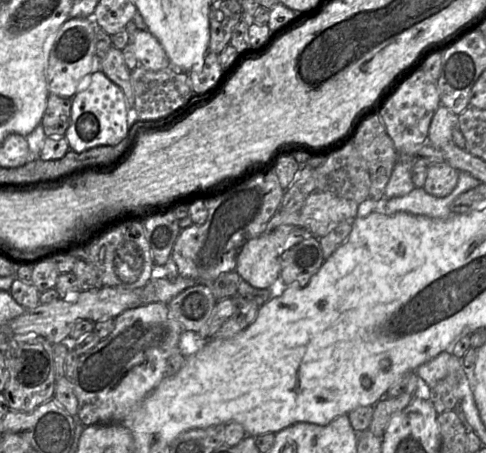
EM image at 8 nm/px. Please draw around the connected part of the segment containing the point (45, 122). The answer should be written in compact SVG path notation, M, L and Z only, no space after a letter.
M49 94L41 125L44 134L49 136L63 136L70 124L72 98Z

